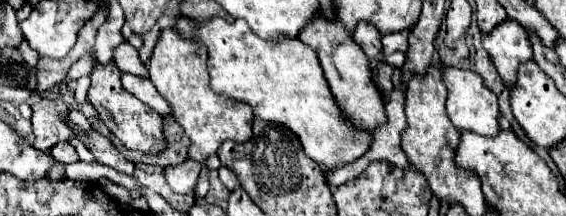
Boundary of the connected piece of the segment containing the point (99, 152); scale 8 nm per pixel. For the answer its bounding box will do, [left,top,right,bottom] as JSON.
[61,116,133,174]

